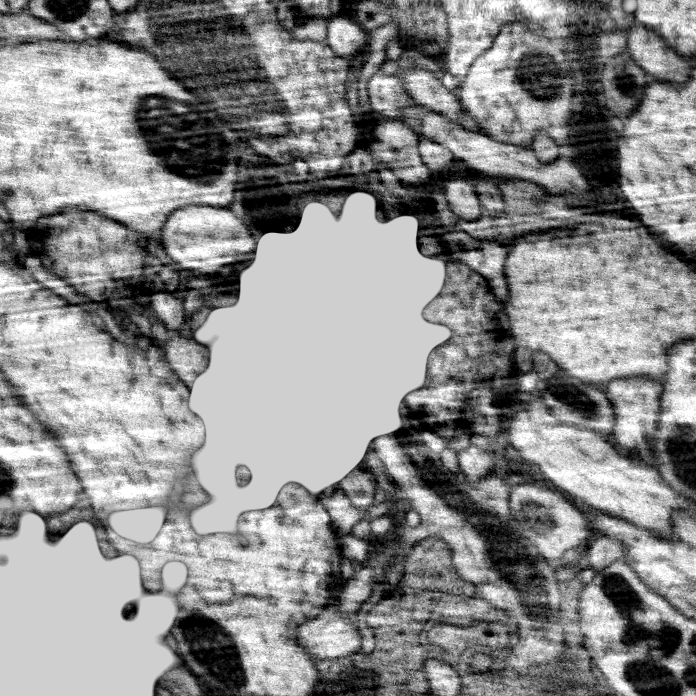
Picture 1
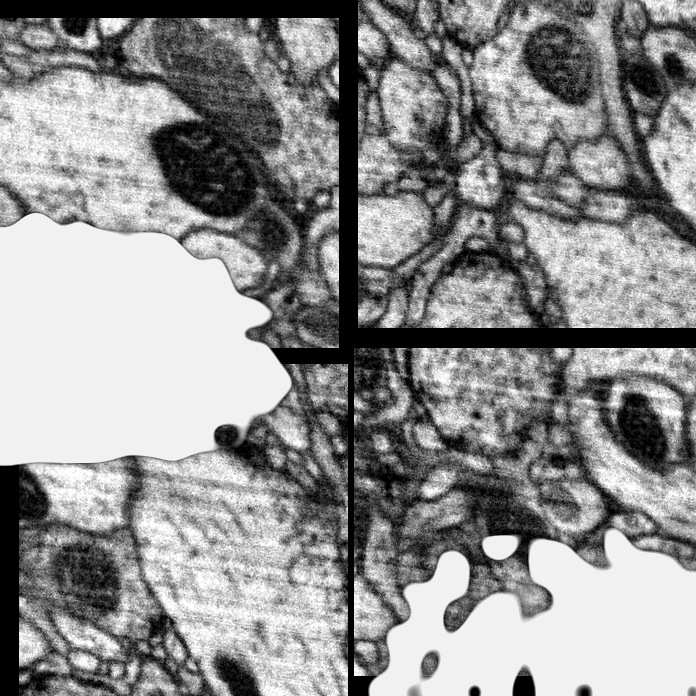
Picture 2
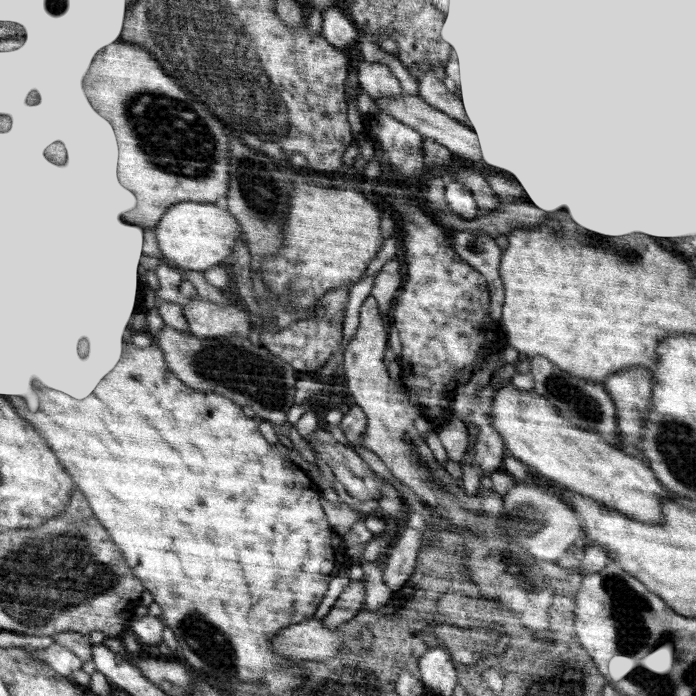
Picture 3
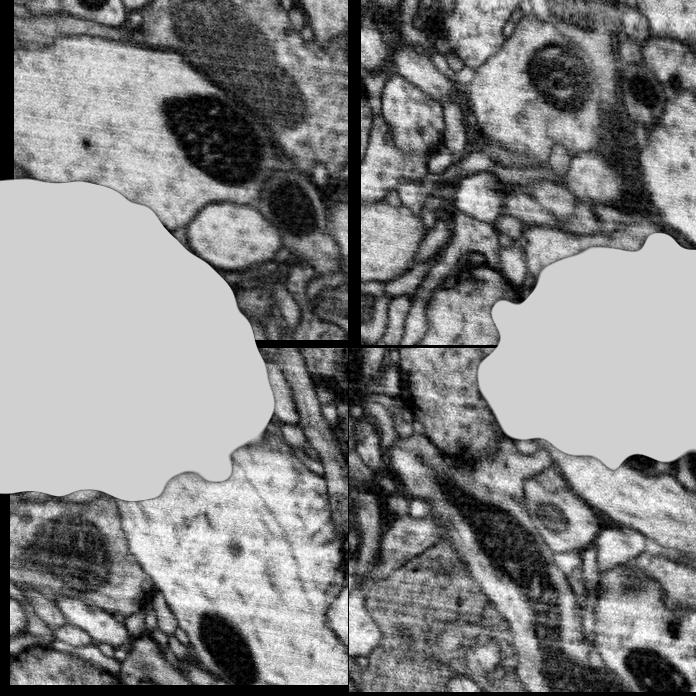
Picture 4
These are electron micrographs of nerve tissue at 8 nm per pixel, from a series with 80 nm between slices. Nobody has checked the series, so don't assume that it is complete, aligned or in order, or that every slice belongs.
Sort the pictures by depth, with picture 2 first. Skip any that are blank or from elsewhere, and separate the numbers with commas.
2, 4, 1, 3

